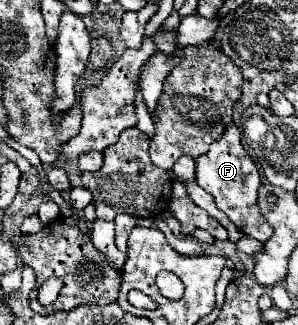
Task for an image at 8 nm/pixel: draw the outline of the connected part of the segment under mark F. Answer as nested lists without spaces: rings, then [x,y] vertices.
[[[235,123],[227,127],[223,137],[211,145],[207,155],[197,159],[197,183],[215,197],[217,207],[247,235],[265,241],[271,235],[271,225],[263,219],[257,207],[257,189],[261,187],[261,175],[255,161],[249,157],[241,143],[241,131]]]

